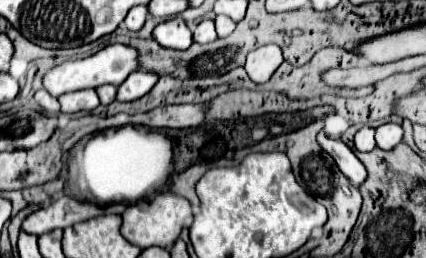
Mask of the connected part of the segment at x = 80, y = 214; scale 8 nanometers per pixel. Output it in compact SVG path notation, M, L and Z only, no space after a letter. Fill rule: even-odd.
M61 197L55 203L51 203L49 207L41 207L35 213L31 213L25 221L23 221L23 231L31 233L31 235L43 235L49 233L53 229L65 229L71 227L75 223L99 217L99 215L109 215L109 213L117 213L121 215L125 211L123 203L117 205L93 205L93 203L79 203L73 197Z

